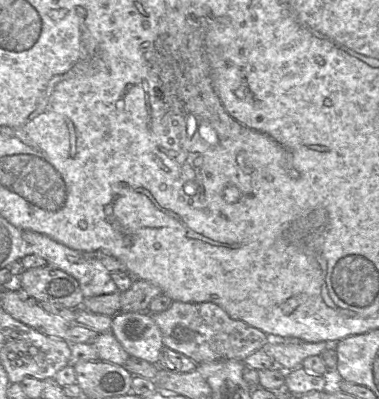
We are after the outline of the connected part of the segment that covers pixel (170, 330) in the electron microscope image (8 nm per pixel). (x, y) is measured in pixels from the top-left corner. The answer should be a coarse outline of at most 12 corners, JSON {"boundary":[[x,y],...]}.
{"boundary":[[212,302],[151,315],[164,346],[196,364],[243,361],[267,334]]}

